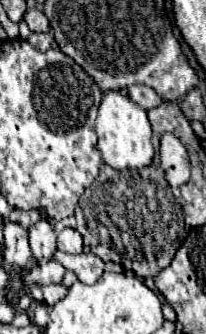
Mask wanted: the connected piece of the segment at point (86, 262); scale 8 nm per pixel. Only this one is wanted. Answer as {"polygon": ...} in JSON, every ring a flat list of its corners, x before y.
{"polygon":[[54,251,52,261,58,261,64,269,74,271,76,277,78,277,78,281,82,281,86,285,96,283,102,277,102,273,104,273,104,263,94,253,70,255,70,253,62,253,62,251]]}

